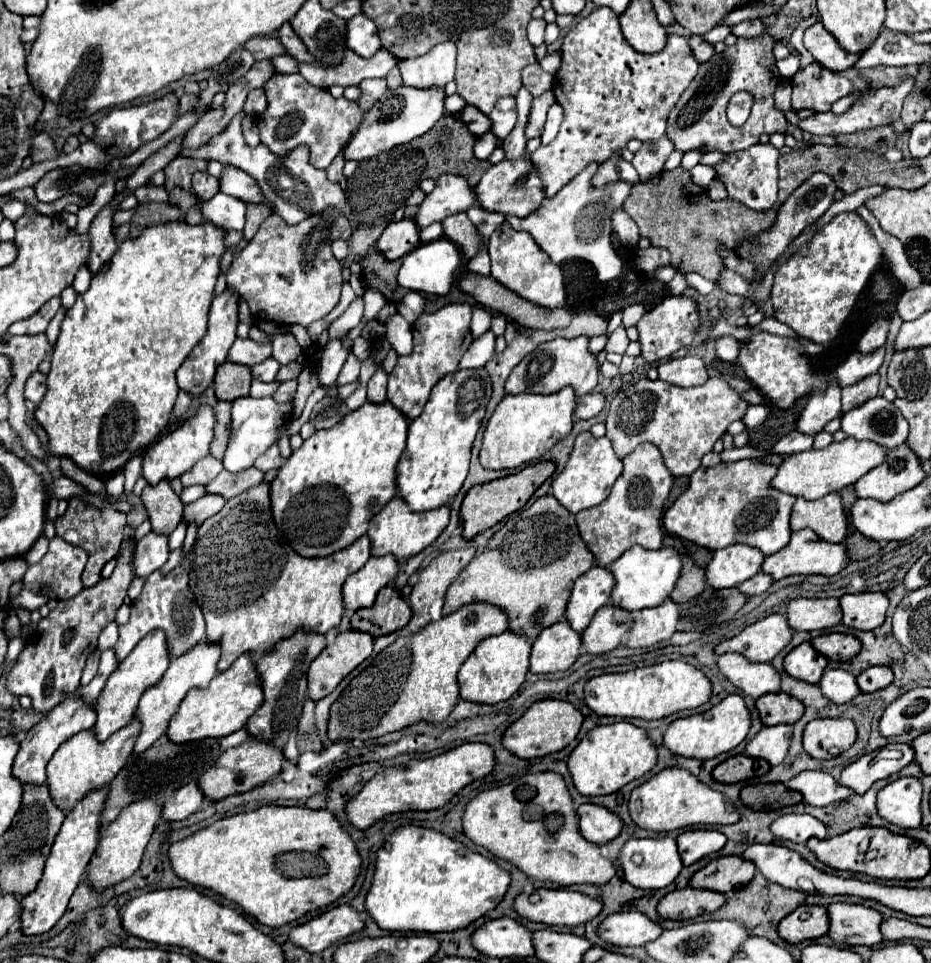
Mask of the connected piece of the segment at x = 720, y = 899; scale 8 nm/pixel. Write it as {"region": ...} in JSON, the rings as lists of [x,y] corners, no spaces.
{"region":[[[688,886],[684,890],[674,890],[666,894],[658,904],[658,912],[662,918],[670,920],[692,920],[702,914],[712,914],[724,904],[726,894]]]}

